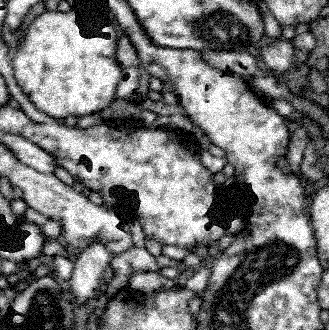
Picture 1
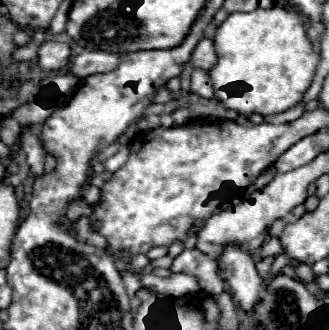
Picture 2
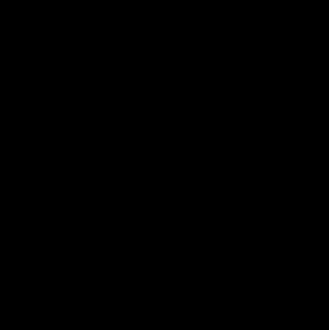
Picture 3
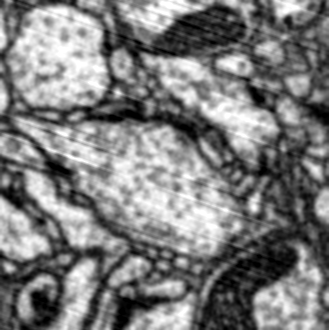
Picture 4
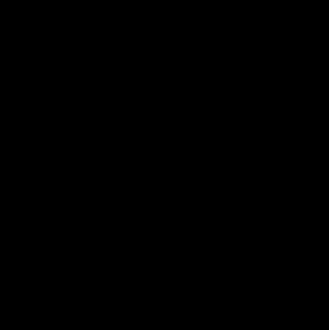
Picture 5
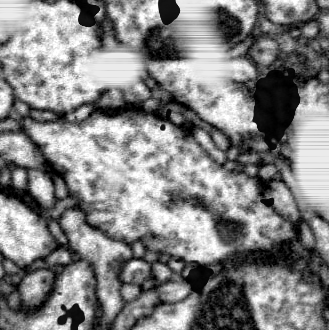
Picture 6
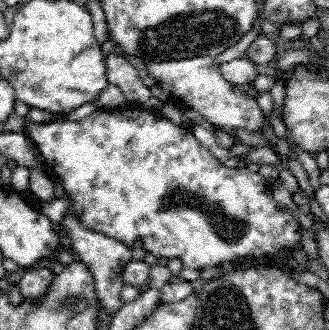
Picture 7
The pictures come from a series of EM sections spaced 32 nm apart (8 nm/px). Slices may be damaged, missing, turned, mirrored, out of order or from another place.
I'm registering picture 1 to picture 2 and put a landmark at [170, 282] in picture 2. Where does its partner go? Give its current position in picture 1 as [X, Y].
[158, 282]

